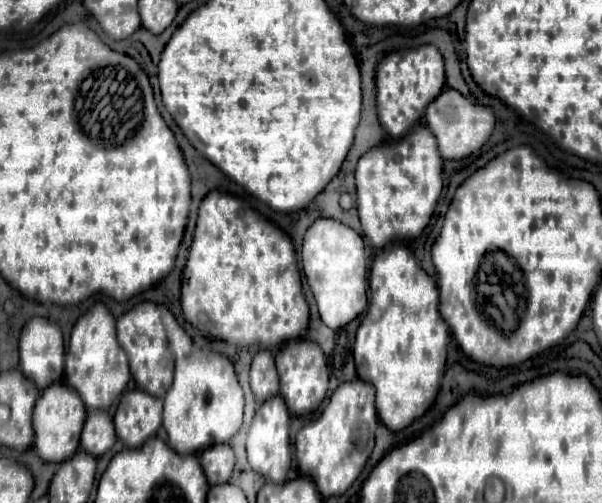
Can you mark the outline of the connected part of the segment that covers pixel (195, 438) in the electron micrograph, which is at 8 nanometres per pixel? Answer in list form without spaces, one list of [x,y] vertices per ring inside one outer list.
[[[195,349],[195,353],[183,361],[175,363],[173,385],[163,399],[163,427],[167,431],[167,443],[179,455],[191,455],[197,449],[207,449],[217,443],[229,443],[229,439],[239,431],[243,421],[243,391],[237,381],[233,363],[213,351]]]

